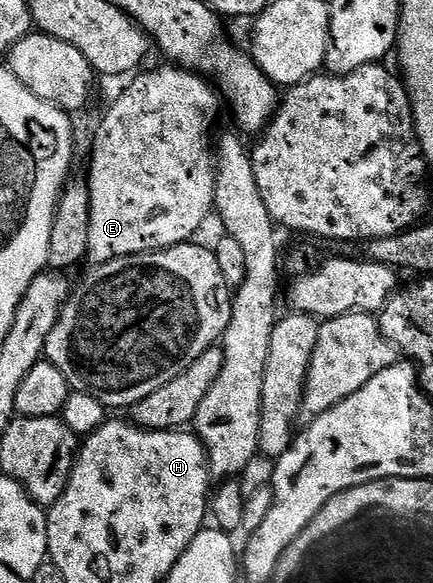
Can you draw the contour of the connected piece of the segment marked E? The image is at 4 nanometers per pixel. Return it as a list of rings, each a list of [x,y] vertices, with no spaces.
[[[166,65],[156,71],[147,71],[144,75],[136,74],[131,84],[115,99],[115,104],[103,115],[99,128],[95,131],[95,144],[91,147],[91,175],[86,176],[89,185],[91,208],[89,209],[89,247],[87,259],[92,264],[108,263],[126,255],[146,255],[148,251],[163,251],[167,247],[175,247],[196,238],[199,226],[212,214],[215,206],[215,160],[213,154],[213,135],[211,126],[219,115],[221,96],[214,86],[204,76],[191,69],[184,69],[178,65]]]

